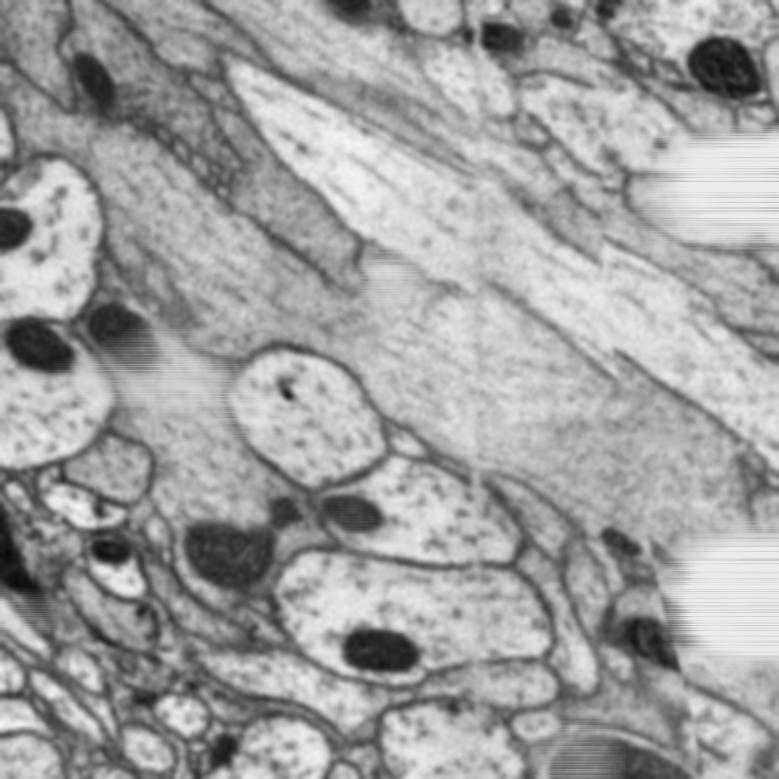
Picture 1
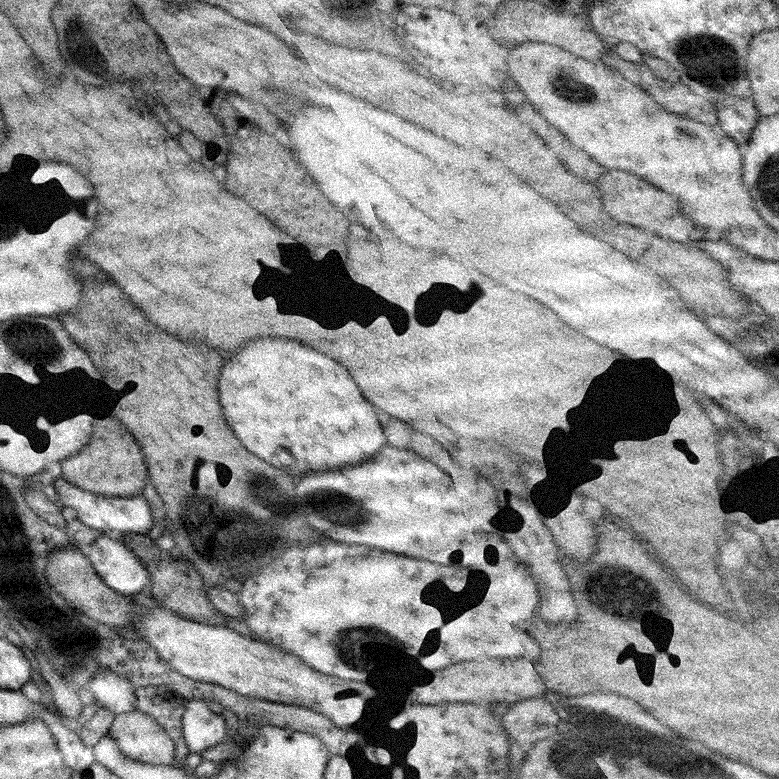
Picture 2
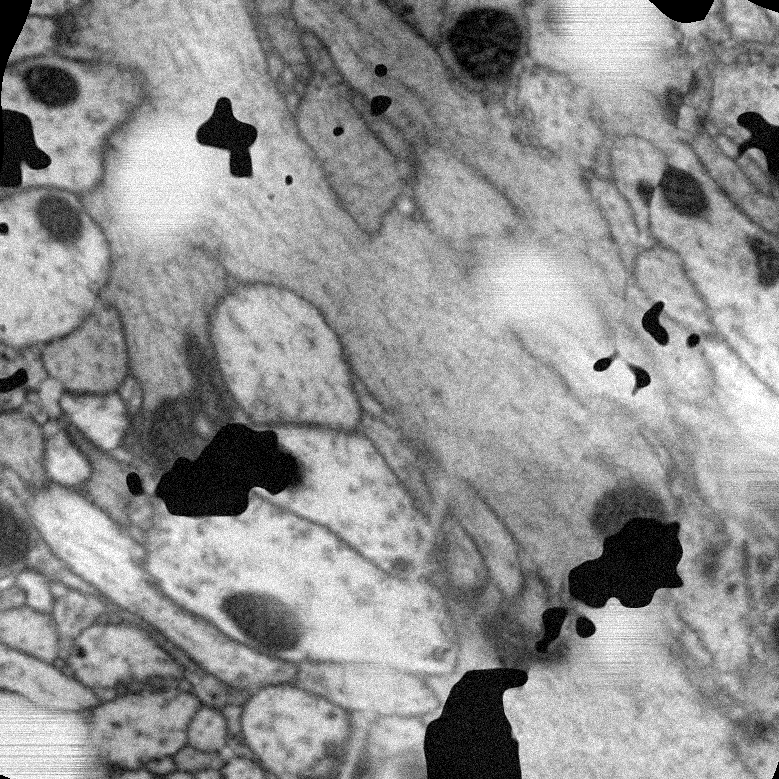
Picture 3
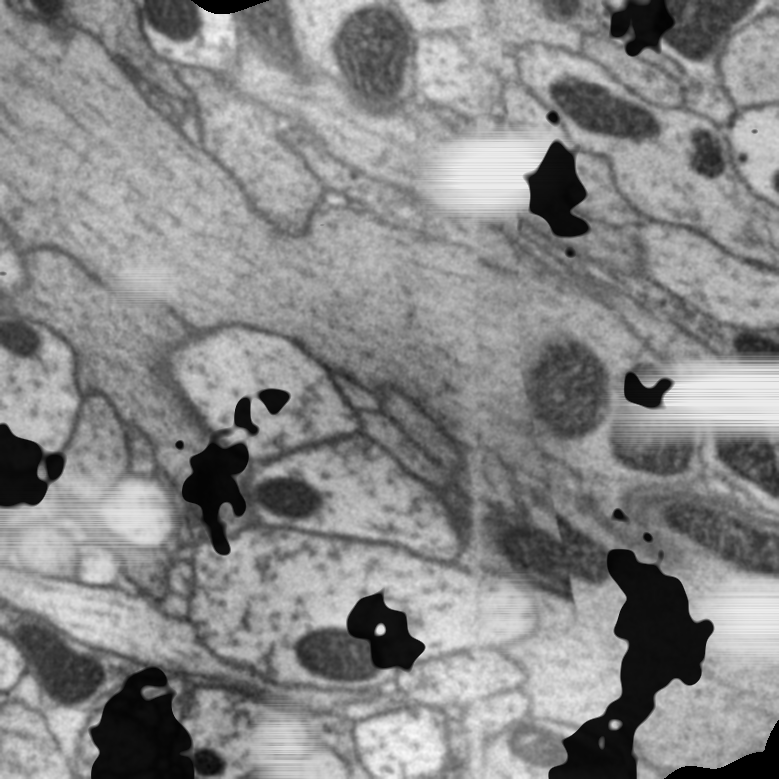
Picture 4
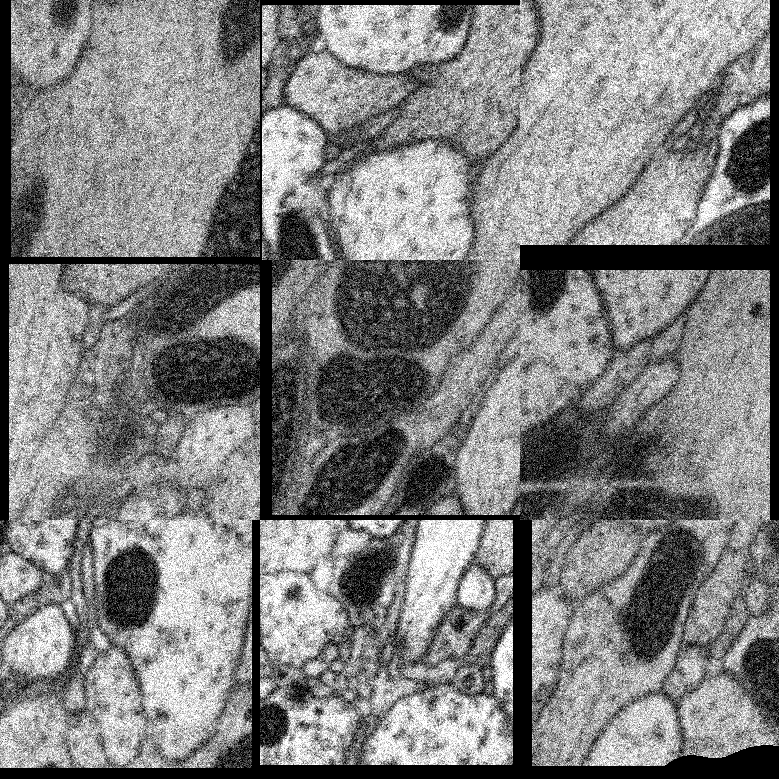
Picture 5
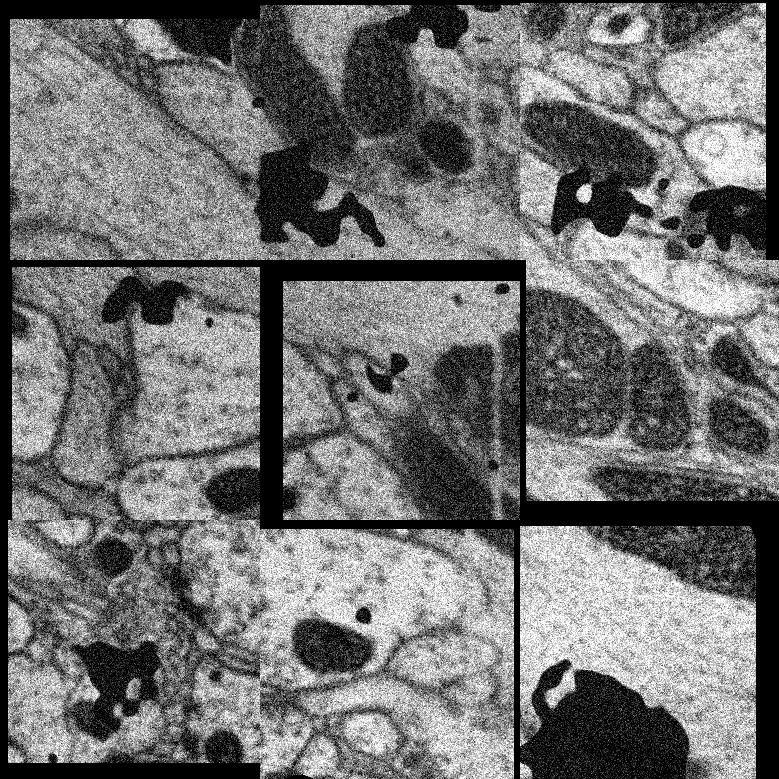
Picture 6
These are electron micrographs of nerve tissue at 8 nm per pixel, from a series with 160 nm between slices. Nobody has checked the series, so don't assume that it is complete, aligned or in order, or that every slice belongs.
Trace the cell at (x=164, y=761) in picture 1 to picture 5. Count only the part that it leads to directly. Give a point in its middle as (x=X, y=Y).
(x=295, y=620)

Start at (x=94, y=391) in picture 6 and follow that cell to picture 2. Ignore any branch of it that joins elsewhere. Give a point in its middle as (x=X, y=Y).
(x=112, y=465)

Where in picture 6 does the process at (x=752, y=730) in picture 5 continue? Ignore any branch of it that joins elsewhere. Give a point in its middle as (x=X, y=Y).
(x=759, y=70)

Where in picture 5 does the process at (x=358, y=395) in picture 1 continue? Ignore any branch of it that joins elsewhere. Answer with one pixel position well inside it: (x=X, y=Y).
(x=401, y=217)

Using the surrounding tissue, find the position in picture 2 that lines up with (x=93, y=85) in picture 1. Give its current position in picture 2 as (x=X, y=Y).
(x=97, y=84)

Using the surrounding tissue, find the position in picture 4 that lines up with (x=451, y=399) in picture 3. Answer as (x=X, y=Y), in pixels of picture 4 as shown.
(x=453, y=380)

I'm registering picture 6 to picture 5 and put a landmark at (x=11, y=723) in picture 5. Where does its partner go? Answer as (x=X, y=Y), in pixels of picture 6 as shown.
(x=461, y=771)

